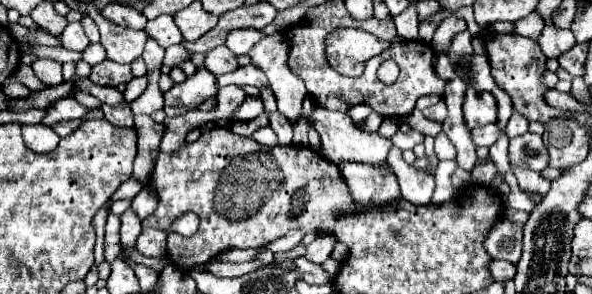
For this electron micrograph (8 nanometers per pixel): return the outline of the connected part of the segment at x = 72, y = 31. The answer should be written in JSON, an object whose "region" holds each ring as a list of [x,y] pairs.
{"region":[[[69,23],[59,39],[65,49],[73,49],[73,51],[85,51],[85,47],[89,45],[89,39],[83,33],[81,23]]]}

